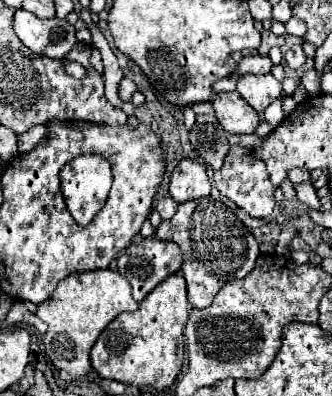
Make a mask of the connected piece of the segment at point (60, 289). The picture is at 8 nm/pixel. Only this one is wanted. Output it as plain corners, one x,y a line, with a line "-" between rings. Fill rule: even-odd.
91,270
83,274
71,274
57,284
51,298
39,304
37,316
49,324
43,344
47,358
61,370
69,372
73,378
81,378
91,372
89,350
95,338
105,330
105,326
121,312
133,312
139,304
131,296
129,282
117,270

